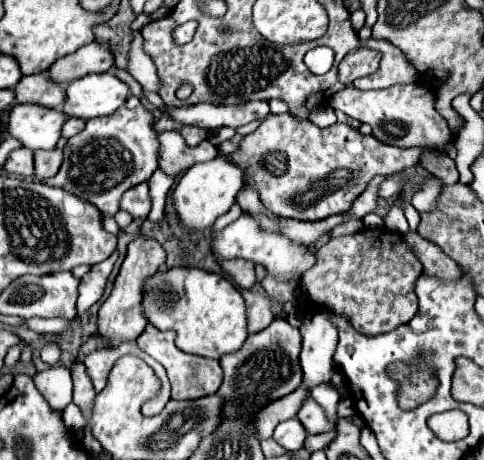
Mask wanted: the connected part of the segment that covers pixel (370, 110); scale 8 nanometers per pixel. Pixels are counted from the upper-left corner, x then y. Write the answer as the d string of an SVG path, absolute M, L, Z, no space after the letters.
M412 82L402 86L392 86L386 90L372 90L360 92L354 86L346 86L344 90L336 92L330 100L334 110L342 110L344 114L356 118L372 126L372 136L384 144L410 148L410 146L424 146L428 150L442 150L450 140L452 132L446 120L434 108L434 86L428 82Z

